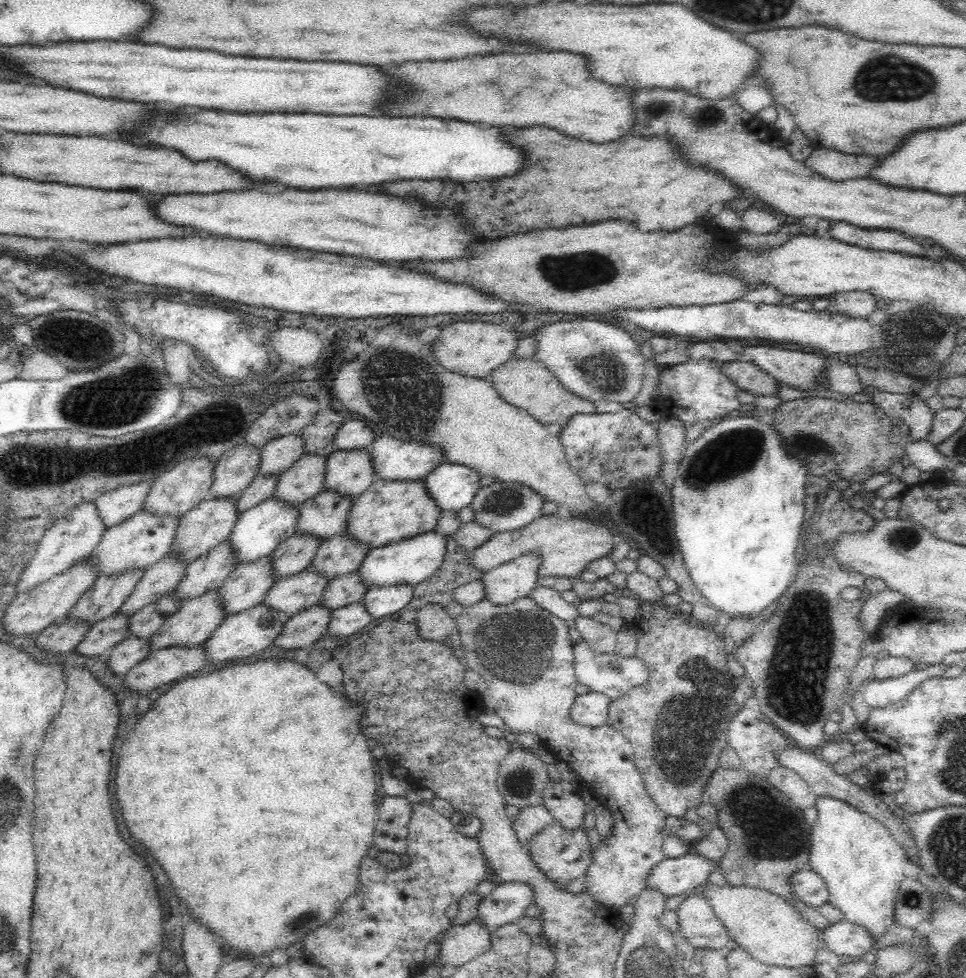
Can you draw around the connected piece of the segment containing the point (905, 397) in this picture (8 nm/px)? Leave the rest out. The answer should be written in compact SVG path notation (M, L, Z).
M875 390L868 393L869 402L891 419L900 419L910 427L910 440L924 439L933 421L933 412L922 398L914 395Z

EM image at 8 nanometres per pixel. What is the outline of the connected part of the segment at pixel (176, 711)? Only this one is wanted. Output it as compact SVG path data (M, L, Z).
M267 660L236 664L178 681L176 686L168 689L152 704L152 708L144 714L142 722L136 724L134 732L130 732L122 746L122 756L118 758L114 778L114 794L120 806L124 828L164 868L174 894L190 910L189 918L205 926L215 936L221 936L226 942L225 946L237 950L243 954L240 955L242 957L262 956L300 942L308 932L336 918L340 905L357 888L361 860L373 844L381 793L377 760L370 753L370 739L359 729L364 709L358 702L346 700L342 693L334 696L313 672L297 662Z

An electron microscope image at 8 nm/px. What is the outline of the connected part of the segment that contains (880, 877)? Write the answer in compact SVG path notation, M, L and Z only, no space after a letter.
M829 797L818 798L815 807L817 818L812 825L807 868L816 872L826 884L829 892L827 903L841 912L844 921L857 924L875 940L880 940L884 934L897 932L900 926L896 924L894 900L898 896L900 884L905 879L904 866L909 862L902 845L894 839L886 826L857 807Z

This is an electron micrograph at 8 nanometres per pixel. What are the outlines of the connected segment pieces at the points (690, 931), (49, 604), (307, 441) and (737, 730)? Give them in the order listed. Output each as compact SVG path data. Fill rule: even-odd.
M692 894L681 901L675 910L679 926L678 935L684 938L694 949L712 949L724 951L724 945L730 939L724 925L716 918L707 900L698 894Z
M90 557L80 560L76 566L68 568L62 575L40 584L40 587L34 588L32 591L22 592L22 594L16 595L16 598L8 604L8 608L4 612L1 620L1 629L7 634L10 634L10 636L26 636L42 632L48 626L52 626L52 624L63 620L65 614L74 606L74 603L80 598L80 595L90 589L90 586L94 584L97 578L98 570L95 570L95 566L91 564Z
M331 409L318 411L317 415L307 424L301 432L303 452L316 456L328 456L335 451L334 437L340 425L350 417L336 413Z
M749 699L737 710L730 721L727 730L727 746L732 747L738 753L744 769L763 777L779 766L774 756L777 750L798 747L777 726L768 722L757 700L750 701Z

